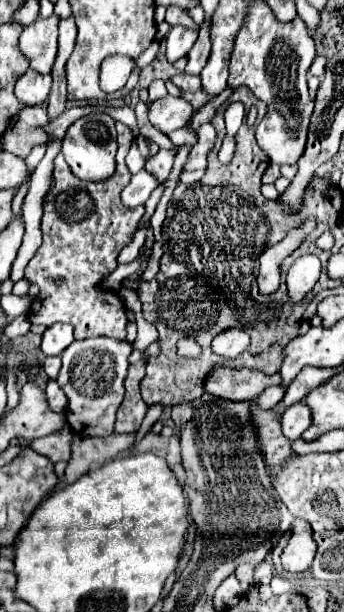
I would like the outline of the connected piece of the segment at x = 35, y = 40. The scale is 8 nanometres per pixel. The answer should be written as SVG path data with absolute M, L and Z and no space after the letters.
M36 19L20 35L20 49L30 59L30 67L38 73L50 73L58 49L58 19Z

